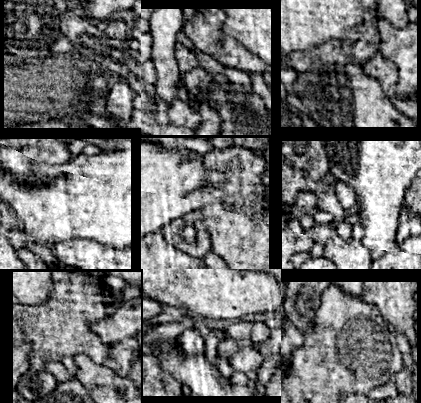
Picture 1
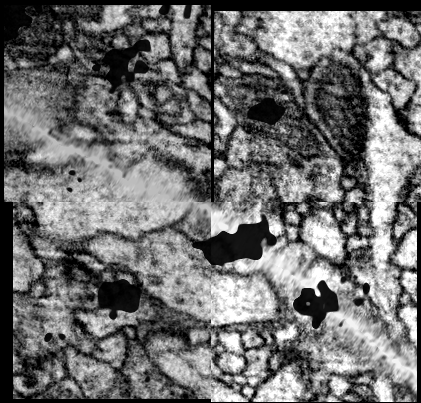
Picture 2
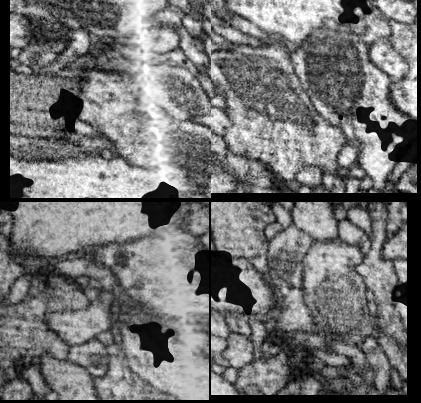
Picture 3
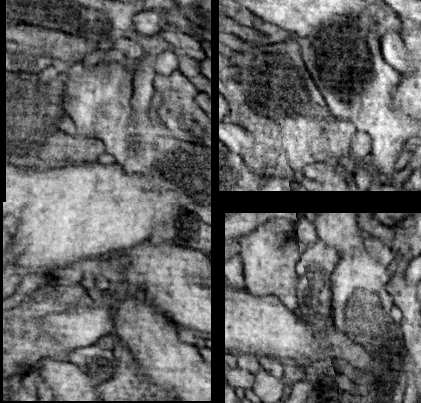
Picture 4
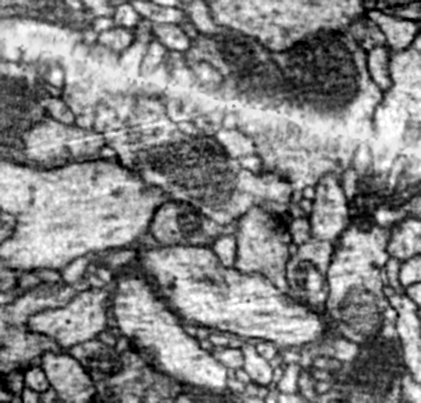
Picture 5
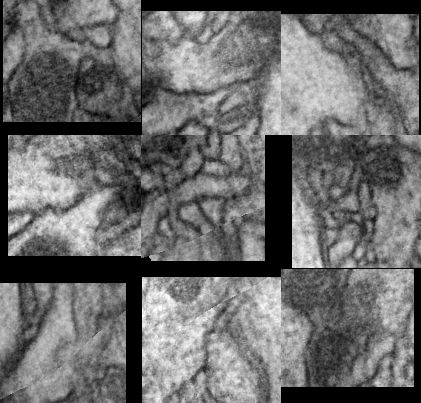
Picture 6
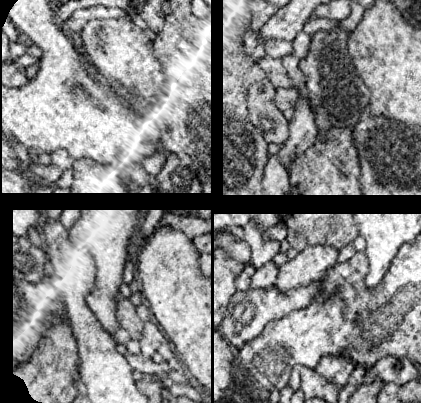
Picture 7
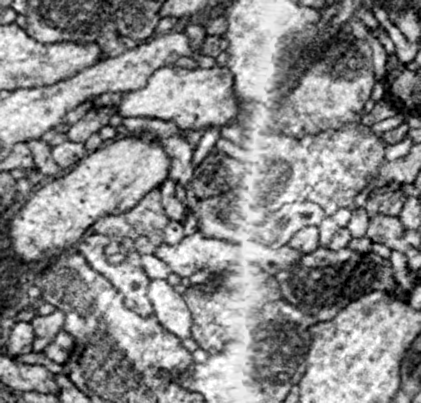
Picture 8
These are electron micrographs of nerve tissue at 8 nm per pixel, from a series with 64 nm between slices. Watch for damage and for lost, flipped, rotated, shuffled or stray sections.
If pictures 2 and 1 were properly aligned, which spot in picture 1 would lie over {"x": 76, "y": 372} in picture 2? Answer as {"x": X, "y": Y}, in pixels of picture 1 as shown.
{"x": 81, "y": 379}

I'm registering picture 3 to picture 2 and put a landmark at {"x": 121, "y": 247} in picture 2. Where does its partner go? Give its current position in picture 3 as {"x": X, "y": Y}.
{"x": 101, "y": 253}

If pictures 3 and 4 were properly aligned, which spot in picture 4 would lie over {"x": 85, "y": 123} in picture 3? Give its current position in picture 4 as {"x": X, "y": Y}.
{"x": 82, "y": 128}

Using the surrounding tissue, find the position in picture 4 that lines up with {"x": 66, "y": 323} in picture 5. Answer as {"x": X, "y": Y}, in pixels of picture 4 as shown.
{"x": 64, "y": 328}

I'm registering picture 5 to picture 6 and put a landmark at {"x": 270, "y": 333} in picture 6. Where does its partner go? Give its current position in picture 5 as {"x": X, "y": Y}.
{"x": 79, "y": 197}

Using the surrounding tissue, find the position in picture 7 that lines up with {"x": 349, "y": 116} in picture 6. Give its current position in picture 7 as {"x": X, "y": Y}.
{"x": 13, "y": 98}

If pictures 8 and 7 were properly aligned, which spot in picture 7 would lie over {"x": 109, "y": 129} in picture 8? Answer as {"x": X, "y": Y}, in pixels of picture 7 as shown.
{"x": 133, "y": 292}

